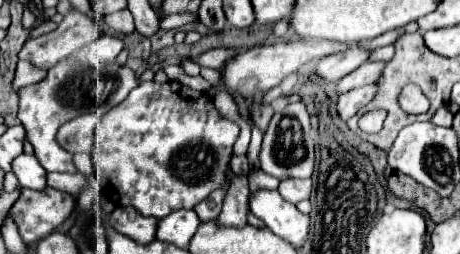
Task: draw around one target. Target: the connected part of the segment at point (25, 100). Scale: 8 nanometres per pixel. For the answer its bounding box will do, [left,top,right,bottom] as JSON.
[19,56,139,172]

